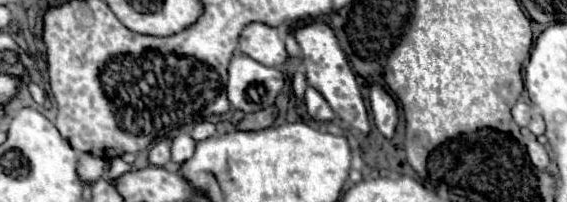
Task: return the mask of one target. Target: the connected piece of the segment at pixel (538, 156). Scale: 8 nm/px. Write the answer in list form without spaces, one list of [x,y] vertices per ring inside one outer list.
[[[529,141],[527,143],[527,153],[529,153],[529,159],[531,159],[533,167],[545,169],[549,165],[549,155],[547,155],[545,147],[539,141]]]

